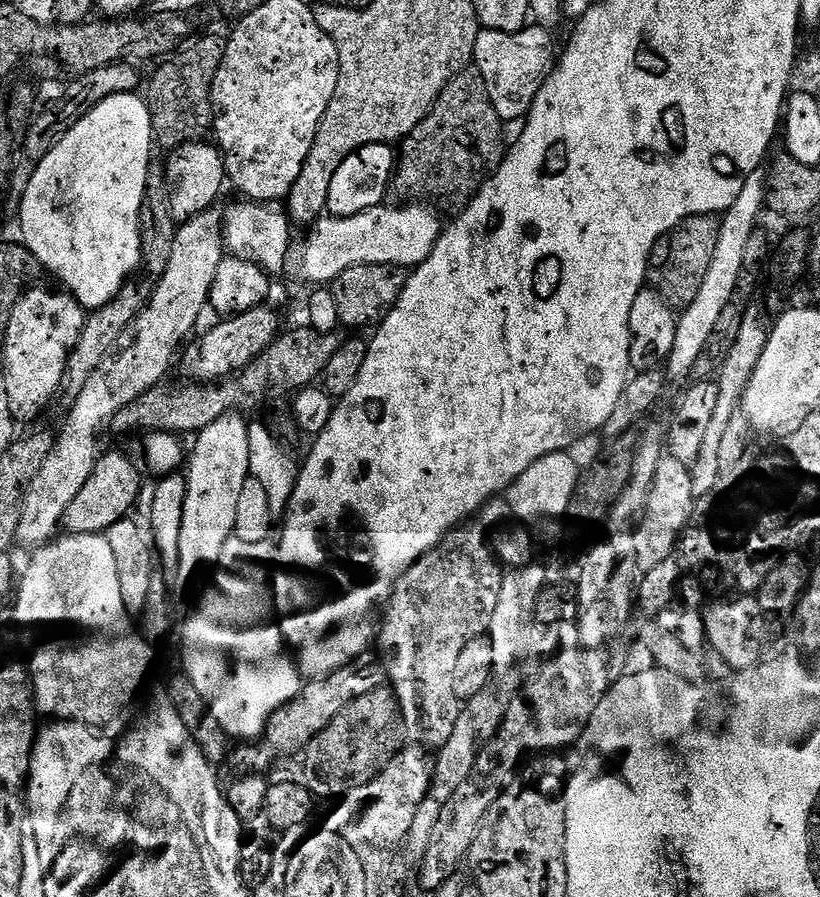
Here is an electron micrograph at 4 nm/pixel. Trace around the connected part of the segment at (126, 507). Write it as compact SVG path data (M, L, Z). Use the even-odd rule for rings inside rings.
M108 452L96 461L96 468L86 478L86 486L78 490L74 502L66 506L62 528L65 533L88 534L90 532L107 533L114 522L125 519L140 496L140 472L136 464L124 452Z

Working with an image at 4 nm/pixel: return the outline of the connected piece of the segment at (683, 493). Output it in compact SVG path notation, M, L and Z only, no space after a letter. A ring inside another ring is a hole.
M671 458L661 460L658 470L654 474L654 482L647 498L645 513L635 532L635 560L639 573L654 570L654 567L664 562L676 548L677 540L691 523L696 501L691 486L691 476L692 470L689 465Z

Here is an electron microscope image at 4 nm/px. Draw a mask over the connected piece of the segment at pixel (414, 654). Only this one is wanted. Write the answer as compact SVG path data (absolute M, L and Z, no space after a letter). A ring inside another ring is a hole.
M461 526L443 540L438 548L431 548L420 560L414 562L414 566L410 566L410 570L406 570L400 575L396 581L392 597L388 599L386 607L382 612L382 623L378 633L378 648L384 651L383 659L386 661L388 670L387 683L390 685L392 692L398 698L400 703L400 713L404 719L404 731L407 739L413 745L423 746L428 750L438 750L445 742L449 741L450 734L454 731L454 722L458 722L458 714L460 713L462 702L458 698L458 694L454 694L454 673L458 658L462 655L462 650L472 641L473 638L488 635L488 627L490 621L494 619L494 610L498 603L498 593L502 591L502 582L506 575L505 565L500 563L500 559L496 557L496 551L492 549L492 545L488 543L487 535L483 527L468 528L472 526Z

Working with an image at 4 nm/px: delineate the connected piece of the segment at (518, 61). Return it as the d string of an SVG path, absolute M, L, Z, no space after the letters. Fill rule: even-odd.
M527 26L518 33L502 33L485 28L478 34L478 42L472 55L477 72L486 78L486 86L490 90L490 102L494 102L494 110L498 110L500 119L507 121L514 118L525 118L532 109L538 90L546 82L558 60L558 48L552 45L553 33L543 26Z

